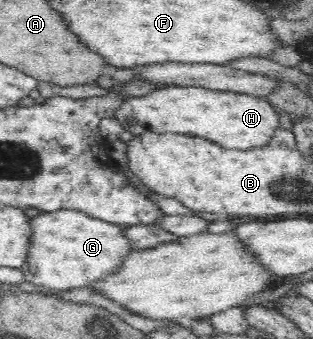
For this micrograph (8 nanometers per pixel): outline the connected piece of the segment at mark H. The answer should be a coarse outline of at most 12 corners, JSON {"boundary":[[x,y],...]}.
{"boundary":[[167,85],[120,105],[134,135],[177,131],[227,150],[281,130],[268,98]]}

